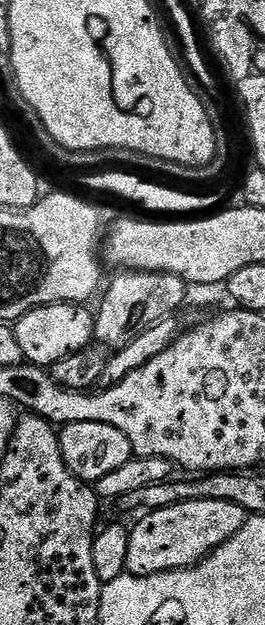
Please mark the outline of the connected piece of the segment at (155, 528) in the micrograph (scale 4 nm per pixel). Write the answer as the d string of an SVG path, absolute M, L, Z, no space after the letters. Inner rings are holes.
M181 501L166 509L146 512L142 516L145 518L129 529L126 574L150 577L199 565L240 531L246 516L243 507L235 507L235 503L226 501Z

